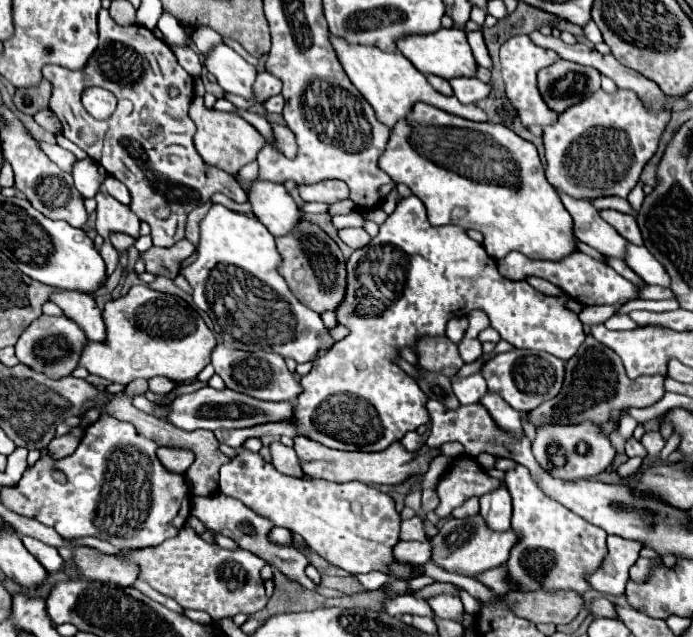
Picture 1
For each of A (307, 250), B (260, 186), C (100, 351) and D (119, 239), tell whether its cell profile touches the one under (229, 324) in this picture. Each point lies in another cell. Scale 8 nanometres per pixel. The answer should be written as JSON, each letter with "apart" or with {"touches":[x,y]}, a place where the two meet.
{"A":{"touches":[287,283]},"B":{"touches":[263,225]},"C":{"touches":[216,335]},"D":"apart"}

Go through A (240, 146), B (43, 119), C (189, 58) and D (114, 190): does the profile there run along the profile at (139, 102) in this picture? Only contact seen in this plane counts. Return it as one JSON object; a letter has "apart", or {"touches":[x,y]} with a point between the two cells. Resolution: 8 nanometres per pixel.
{"A":{"touches":[212,164]},"B":{"touches":[57,118]},"C":{"touches":[179,62]},"D":{"touches":[123,184]}}

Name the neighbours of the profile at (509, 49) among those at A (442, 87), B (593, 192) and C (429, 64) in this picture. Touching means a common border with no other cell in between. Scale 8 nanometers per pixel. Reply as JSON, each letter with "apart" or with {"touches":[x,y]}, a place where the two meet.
{"A":"apart","B":{"touches":[553,123]},"C":"apart"}

